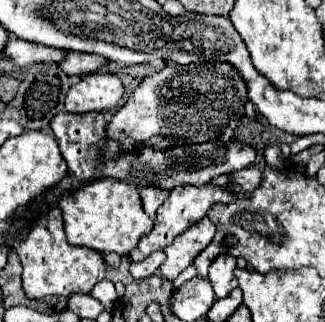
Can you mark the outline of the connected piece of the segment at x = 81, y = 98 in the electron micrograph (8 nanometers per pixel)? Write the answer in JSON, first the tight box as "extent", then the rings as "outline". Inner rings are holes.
{"extent":[66,74,124,112],"outline":[[[90,74],[74,84],[66,96],[66,112],[110,112],[124,94],[122,82],[114,74]]]}

